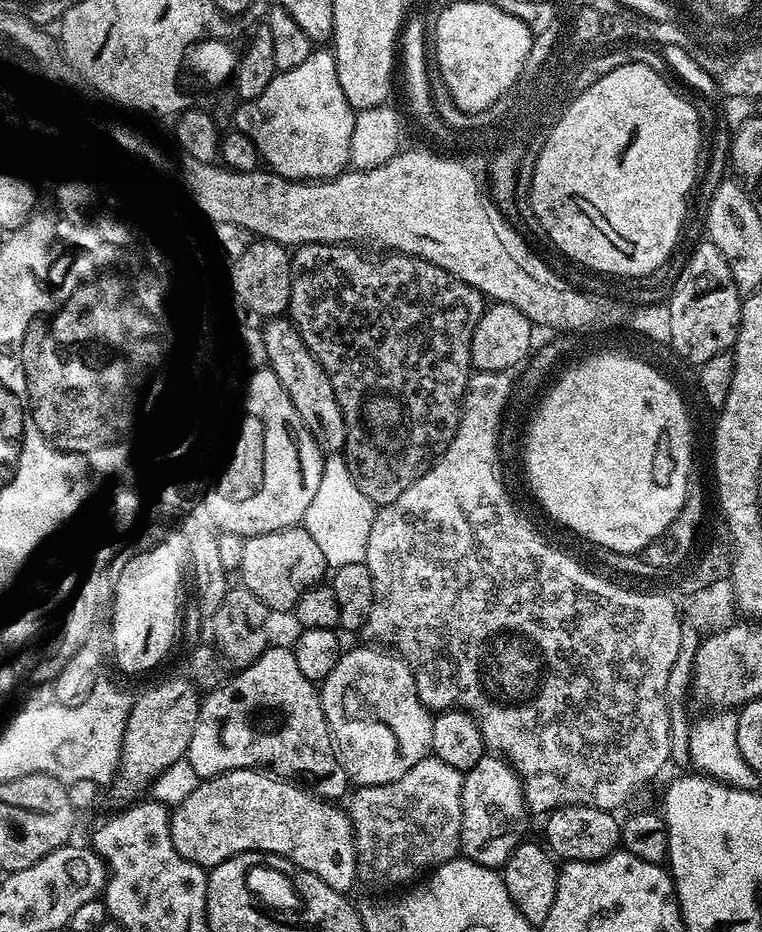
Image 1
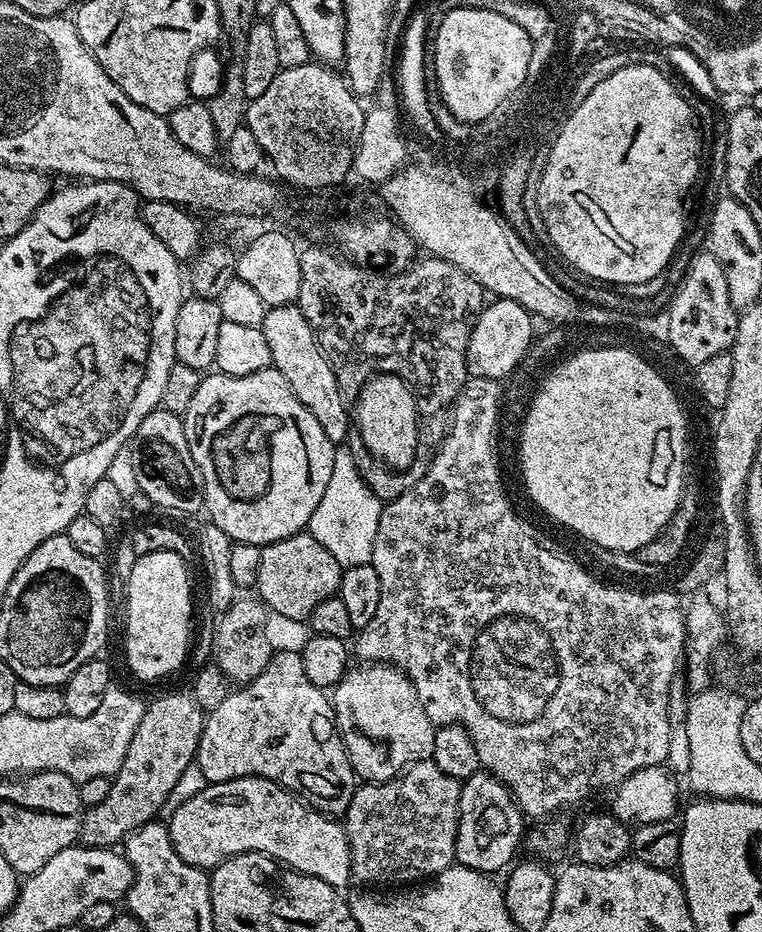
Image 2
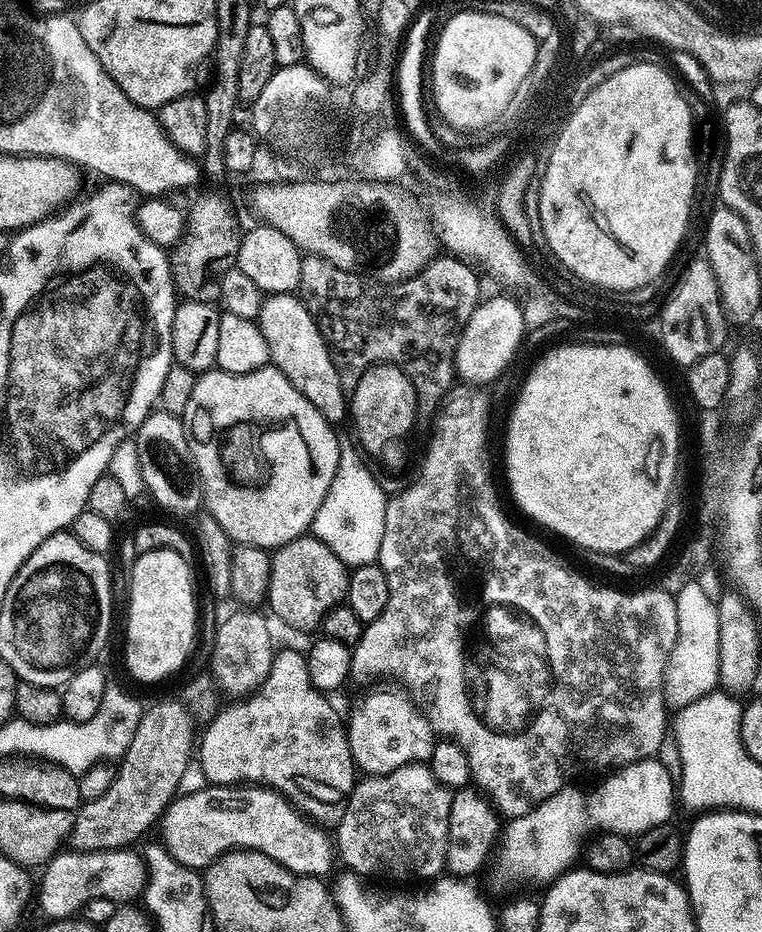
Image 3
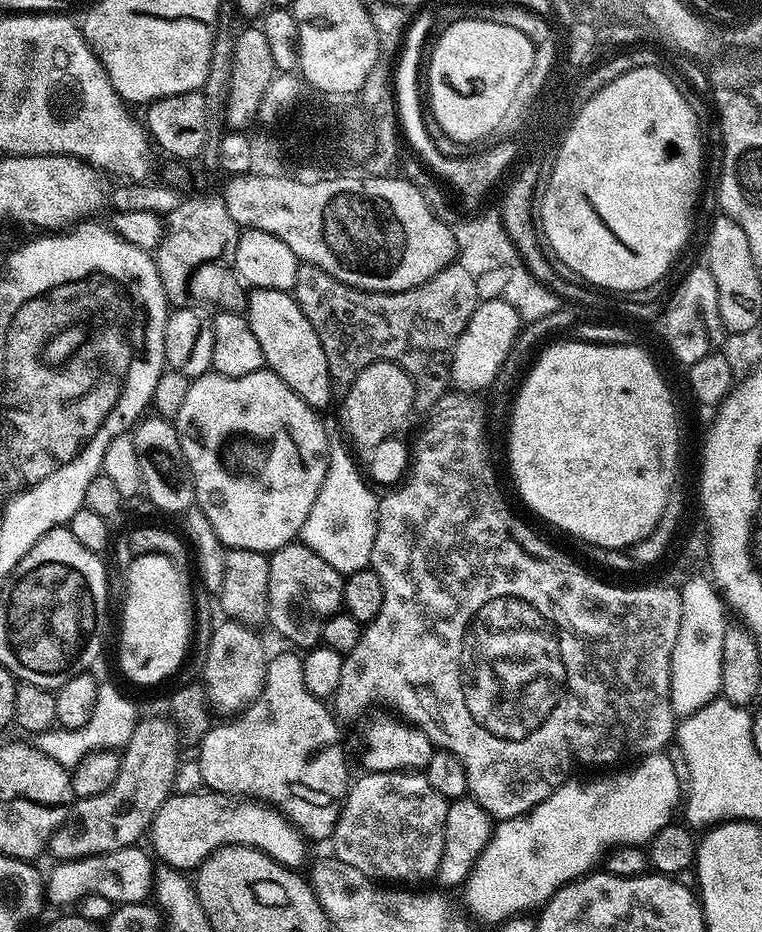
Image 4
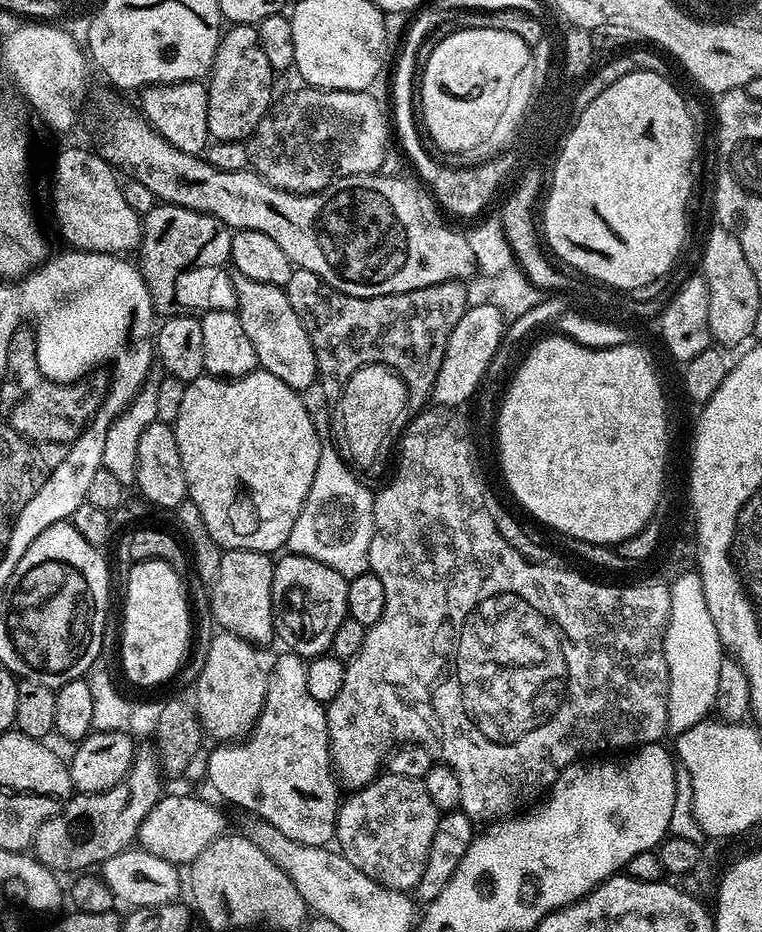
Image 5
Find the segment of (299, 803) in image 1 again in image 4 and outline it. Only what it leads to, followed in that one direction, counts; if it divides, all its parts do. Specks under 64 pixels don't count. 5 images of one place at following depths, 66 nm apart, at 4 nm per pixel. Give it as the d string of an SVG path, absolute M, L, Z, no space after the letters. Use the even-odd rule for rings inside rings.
M211 790L169 796L152 820L151 836L151 851L157 857L160 855L167 867L177 870L199 868L211 852L216 852L227 844L257 848L284 867L296 870L304 860L304 844L306 845L305 837L275 808L263 802L227 796L224 792Z

